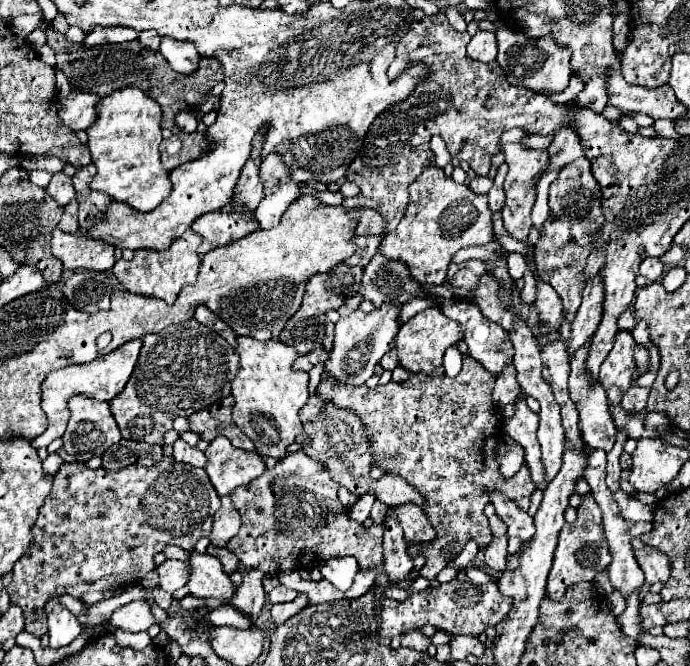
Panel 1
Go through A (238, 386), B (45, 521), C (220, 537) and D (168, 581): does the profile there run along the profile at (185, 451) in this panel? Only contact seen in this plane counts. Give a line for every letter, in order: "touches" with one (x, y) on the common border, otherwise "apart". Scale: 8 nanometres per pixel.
A: apart
B: touches (196, 467)
C: apart
D: apart

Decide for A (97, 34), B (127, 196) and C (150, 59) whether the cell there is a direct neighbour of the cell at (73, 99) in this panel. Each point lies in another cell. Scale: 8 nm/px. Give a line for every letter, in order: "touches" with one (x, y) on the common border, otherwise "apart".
A: apart
B: touches (96, 114)
C: touches (88, 92)

